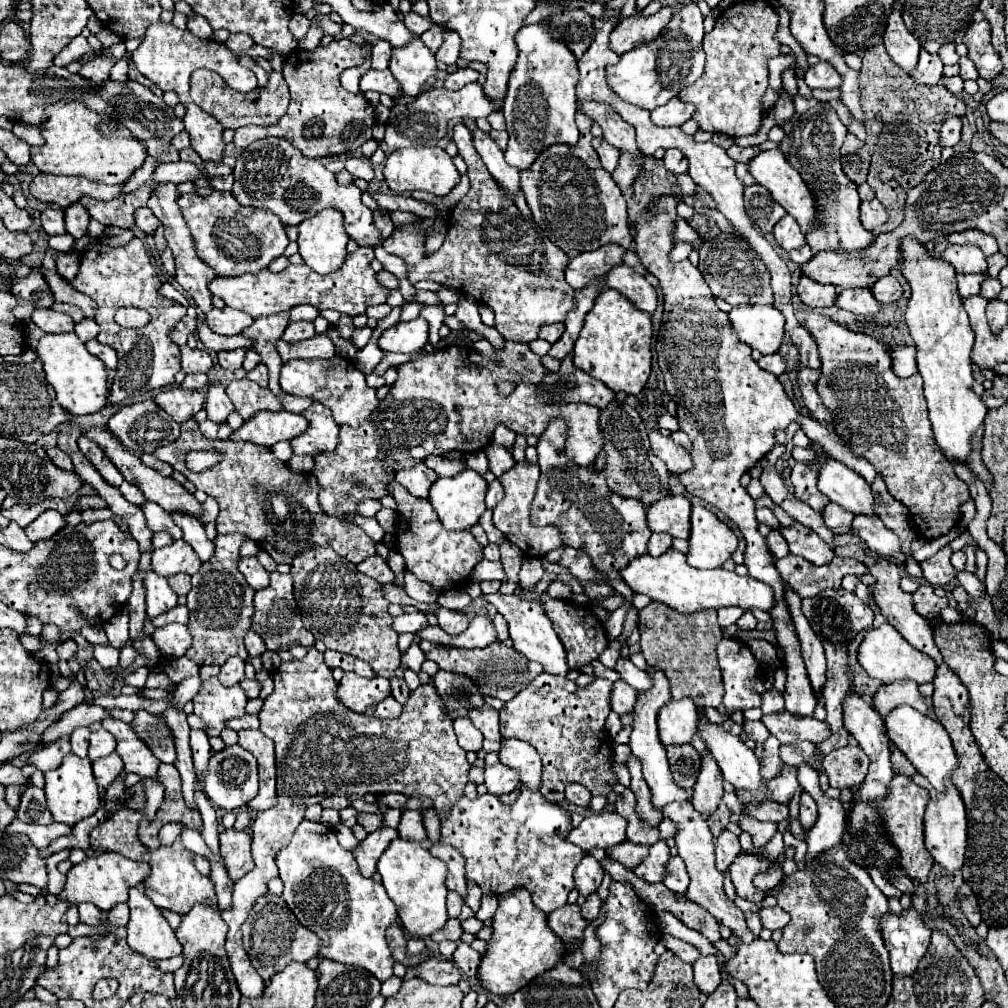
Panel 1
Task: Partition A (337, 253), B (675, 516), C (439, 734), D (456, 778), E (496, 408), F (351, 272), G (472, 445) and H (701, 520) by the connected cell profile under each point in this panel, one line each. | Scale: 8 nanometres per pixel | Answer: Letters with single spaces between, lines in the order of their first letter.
A
B
C D
E G
F
H

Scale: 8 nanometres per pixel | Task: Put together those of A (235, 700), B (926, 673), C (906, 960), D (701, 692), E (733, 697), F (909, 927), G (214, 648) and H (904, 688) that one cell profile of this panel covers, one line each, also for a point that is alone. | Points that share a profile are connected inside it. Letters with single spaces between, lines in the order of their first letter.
A
B
C F
D
E
G
H

